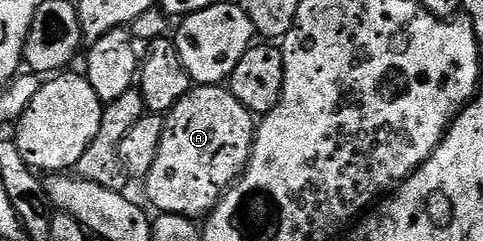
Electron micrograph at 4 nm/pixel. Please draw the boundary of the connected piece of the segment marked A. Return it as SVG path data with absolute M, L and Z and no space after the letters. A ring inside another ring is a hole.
M193 85L192 89L186 92L186 96L182 96L182 100L178 100L178 104L174 104L174 108L168 111L164 119L162 144L158 144L158 157L154 159L154 168L150 168L148 177L142 182L145 192L148 193L147 205L160 214L181 214L191 220L198 219L199 214L211 214L224 191L248 167L253 137L254 116L233 96L231 89L223 85Z

